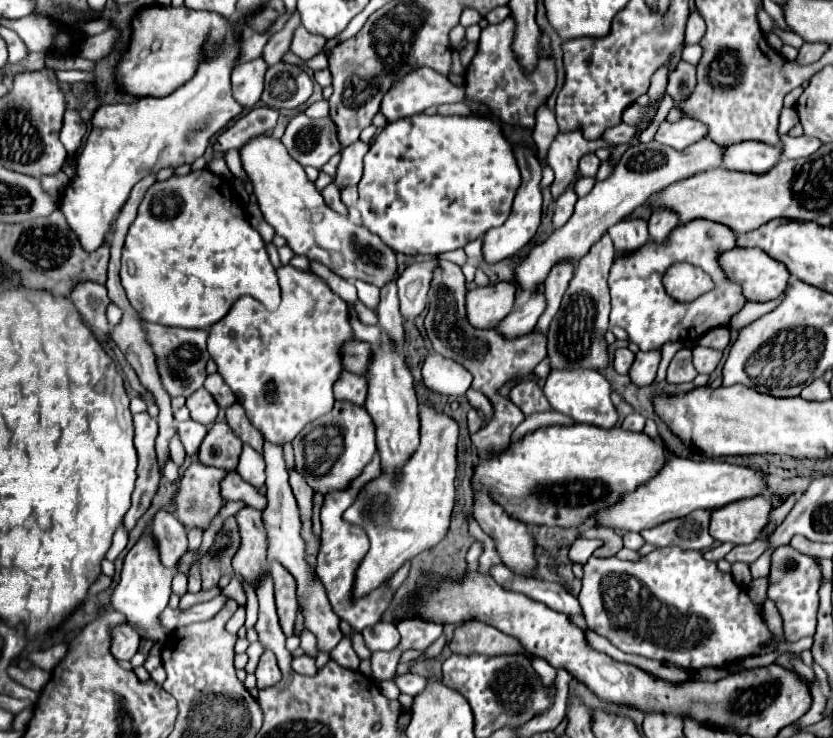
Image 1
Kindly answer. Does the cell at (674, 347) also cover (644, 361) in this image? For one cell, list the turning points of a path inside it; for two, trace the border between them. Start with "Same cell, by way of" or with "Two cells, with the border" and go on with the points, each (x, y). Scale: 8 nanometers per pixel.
Two cells, with the border (654, 383), (658, 372), (658, 367), (662, 358), (660, 349)

